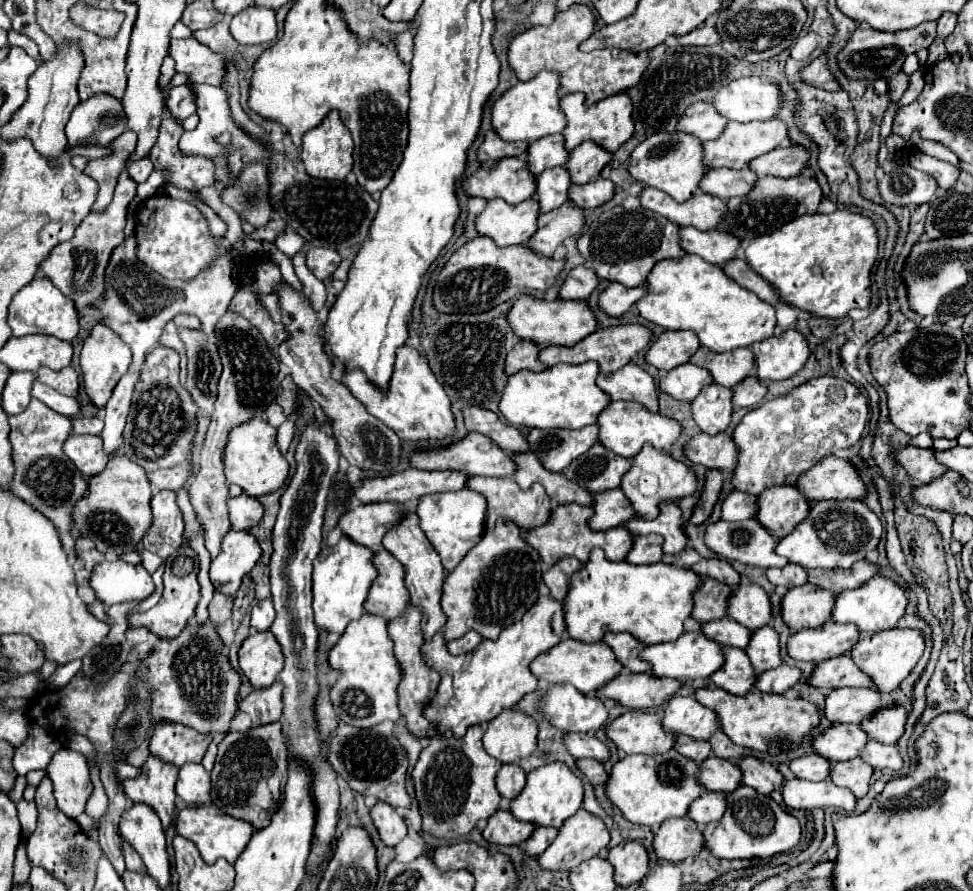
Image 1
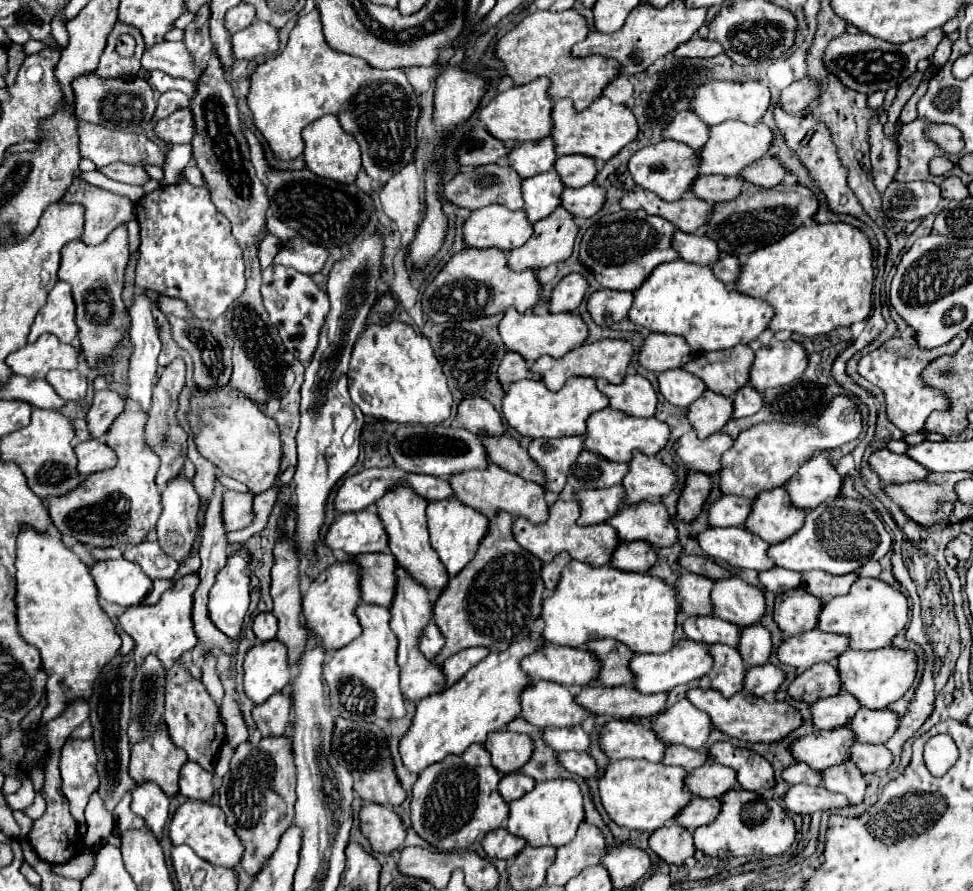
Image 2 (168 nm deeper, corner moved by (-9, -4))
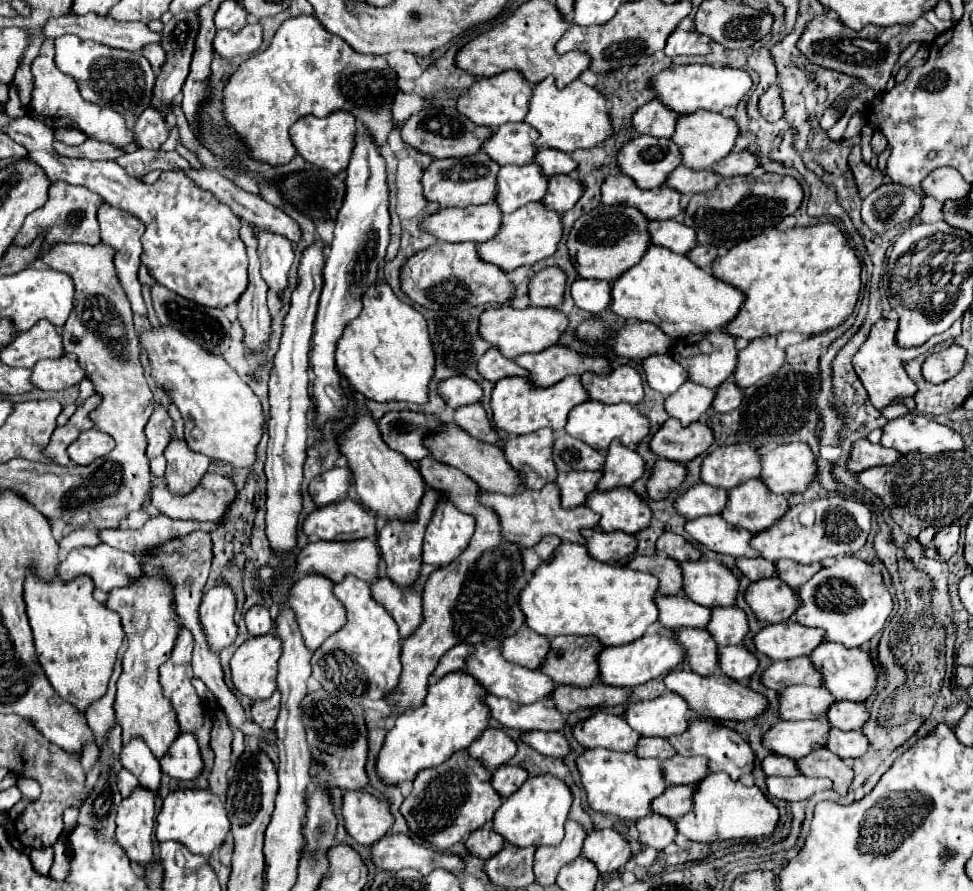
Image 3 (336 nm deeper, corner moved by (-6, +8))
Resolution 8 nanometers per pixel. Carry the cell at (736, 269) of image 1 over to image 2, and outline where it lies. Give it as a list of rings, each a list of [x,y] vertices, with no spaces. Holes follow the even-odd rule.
[[[725,256],[721,260],[717,260],[717,264],[711,266],[715,276],[719,280],[723,280],[727,286],[733,286],[739,278],[739,272],[741,272],[741,262],[737,256]]]

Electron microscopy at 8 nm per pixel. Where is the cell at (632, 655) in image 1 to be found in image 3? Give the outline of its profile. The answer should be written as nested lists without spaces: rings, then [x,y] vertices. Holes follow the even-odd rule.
[[[558,636],[550,640],[550,652],[540,670],[550,676],[554,684],[586,688],[598,682],[594,656],[598,656],[600,650],[602,646],[592,636]]]

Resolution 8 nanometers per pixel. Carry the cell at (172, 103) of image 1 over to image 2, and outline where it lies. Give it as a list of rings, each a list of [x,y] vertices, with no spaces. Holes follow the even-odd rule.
[[[179,108],[171,116],[163,118],[155,126],[155,134],[165,140],[167,144],[183,144],[191,142],[195,134],[195,124],[193,124],[193,112],[191,108]]]

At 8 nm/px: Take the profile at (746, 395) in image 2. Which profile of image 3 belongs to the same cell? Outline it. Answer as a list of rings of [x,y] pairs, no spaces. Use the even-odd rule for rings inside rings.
[[[728,378],[726,382],[722,382],[716,388],[716,396],[714,396],[714,402],[712,402],[712,410],[724,414],[724,412],[730,412],[730,410],[738,408],[740,402],[742,402],[742,392],[734,384],[734,380]]]

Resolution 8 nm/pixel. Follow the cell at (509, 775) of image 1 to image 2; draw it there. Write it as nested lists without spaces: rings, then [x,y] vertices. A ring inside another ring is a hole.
[[[521,772],[505,774],[499,782],[499,794],[503,796],[505,802],[513,802],[513,800],[525,796],[527,792],[531,792],[533,786],[535,786],[535,780],[521,774]]]

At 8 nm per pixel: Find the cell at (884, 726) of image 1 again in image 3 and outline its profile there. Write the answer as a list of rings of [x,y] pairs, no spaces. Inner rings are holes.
[[[834,702],[826,712],[826,720],[832,728],[860,730],[868,720],[868,708],[862,702]]]

